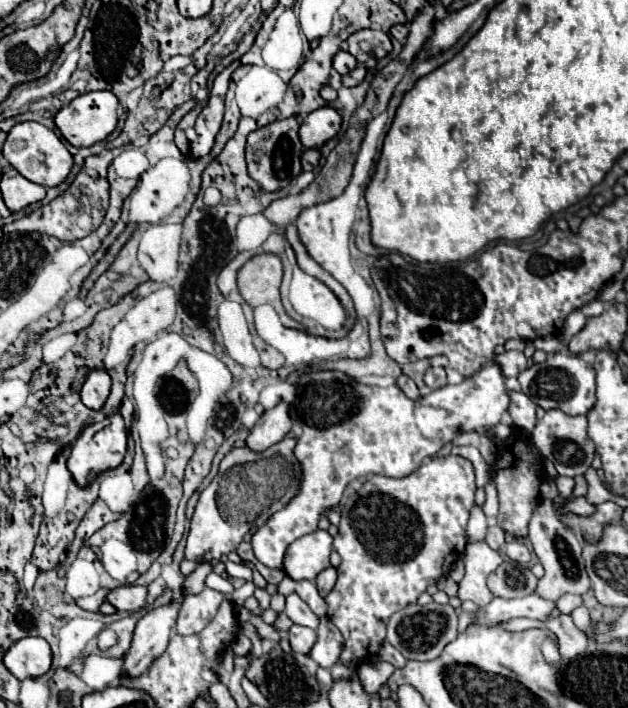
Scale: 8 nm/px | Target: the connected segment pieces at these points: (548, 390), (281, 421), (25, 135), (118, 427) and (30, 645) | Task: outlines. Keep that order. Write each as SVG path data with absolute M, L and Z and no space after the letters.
M552 353L544 363L534 363L518 375L522 393L526 393L542 409L560 409L568 415L586 415L596 401L594 367L570 353Z
M284 401L264 411L260 421L250 429L250 435L246 439L248 447L252 451L264 451L270 445L282 441L292 429L292 419L288 411L290 411L290 403L284 403Z
M24 121L24 123L14 125L14 129L10 129L8 139L4 143L4 157L22 177L26 177L28 181L38 183L42 187L60 185L68 177L68 173L74 165L70 151L56 137L56 133L36 121Z
M112 413L110 417L106 417L100 423L88 425L78 441L72 445L72 453L68 457L68 471L72 473L72 479L76 481L78 487L86 487L90 485L90 481L94 481L100 473L114 469L122 463L124 455L126 455L126 427L124 427L124 419L120 413Z
M24 637L16 641L4 655L6 669L16 679L40 677L50 669L52 651L42 637Z

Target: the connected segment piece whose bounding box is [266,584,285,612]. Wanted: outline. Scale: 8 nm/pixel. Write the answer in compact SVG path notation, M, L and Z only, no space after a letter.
M268 584L266 591L271 595L272 603L271 607L277 612L282 612L285 606L285 597L279 594L276 585Z

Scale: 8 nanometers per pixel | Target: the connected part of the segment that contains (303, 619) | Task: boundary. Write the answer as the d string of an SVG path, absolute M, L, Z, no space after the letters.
M290 593L286 597L286 609L284 609L284 613L296 625L306 625L306 627L312 627L312 629L318 627L318 617L310 611L310 607L296 593Z

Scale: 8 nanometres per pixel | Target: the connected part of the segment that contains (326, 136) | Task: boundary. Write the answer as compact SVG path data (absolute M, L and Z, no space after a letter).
M320 107L308 113L300 125L300 141L306 149L320 149L340 131L342 117L332 107Z

